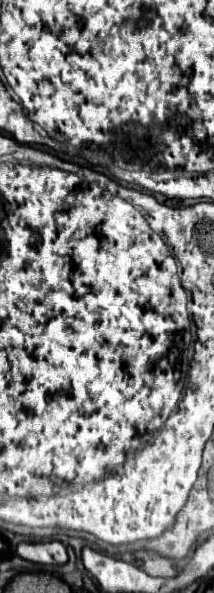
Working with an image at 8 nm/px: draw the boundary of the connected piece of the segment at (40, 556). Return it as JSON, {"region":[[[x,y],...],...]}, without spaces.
{"region":[[[22,542],[18,544],[18,556],[38,564],[66,564],[68,554],[62,542]]]}

